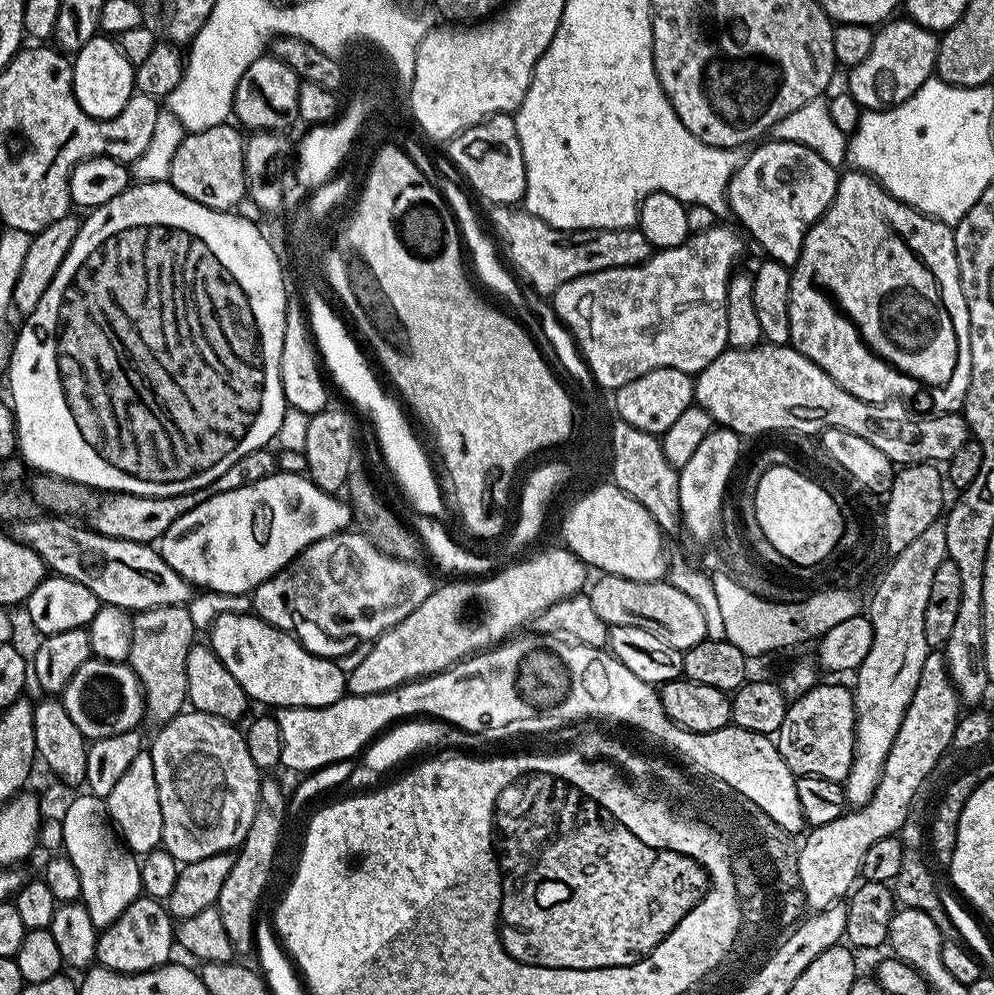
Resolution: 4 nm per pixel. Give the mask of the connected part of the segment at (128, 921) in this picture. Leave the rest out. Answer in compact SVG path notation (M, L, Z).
M139 895L126 906L120 917L96 938L95 963L115 972L149 972L162 968L173 959L174 921L167 907L159 900Z

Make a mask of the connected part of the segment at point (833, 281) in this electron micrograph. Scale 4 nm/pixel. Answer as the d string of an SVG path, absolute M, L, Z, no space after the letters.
M851 170L836 181L836 193L822 218L804 235L798 262L791 269L790 306L788 313L794 316L794 324L802 320L802 286L806 278L818 280L830 286L844 308L858 320L866 338L898 366L910 370L912 374L926 380L948 378L954 364L954 336L952 326L936 298L934 284L926 270L908 254L908 250L886 236L948 236L953 229L933 216L927 216L898 198L894 198L878 181L866 172Z

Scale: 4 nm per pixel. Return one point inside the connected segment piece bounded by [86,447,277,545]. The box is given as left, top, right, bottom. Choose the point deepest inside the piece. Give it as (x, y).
(144, 519)

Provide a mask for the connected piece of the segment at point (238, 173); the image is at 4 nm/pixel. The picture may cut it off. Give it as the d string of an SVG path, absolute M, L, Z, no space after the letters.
M225 122L210 130L187 133L170 163L168 180L172 185L186 194L186 198L207 208L235 209L235 204L245 199L248 190L249 183L244 173L246 140L243 135L240 137L239 127L231 128L230 125Z

